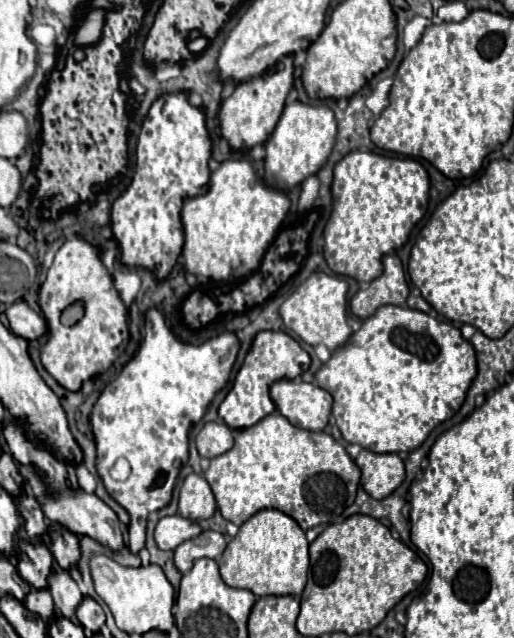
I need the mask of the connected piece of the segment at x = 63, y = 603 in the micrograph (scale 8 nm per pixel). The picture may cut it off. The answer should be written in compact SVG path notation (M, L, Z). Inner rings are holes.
M56 568L56 572L50 576L50 584L48 590L54 598L54 606L56 606L56 614L68 620L76 618L76 608L82 604L84 596L74 580L74 576L66 570Z

